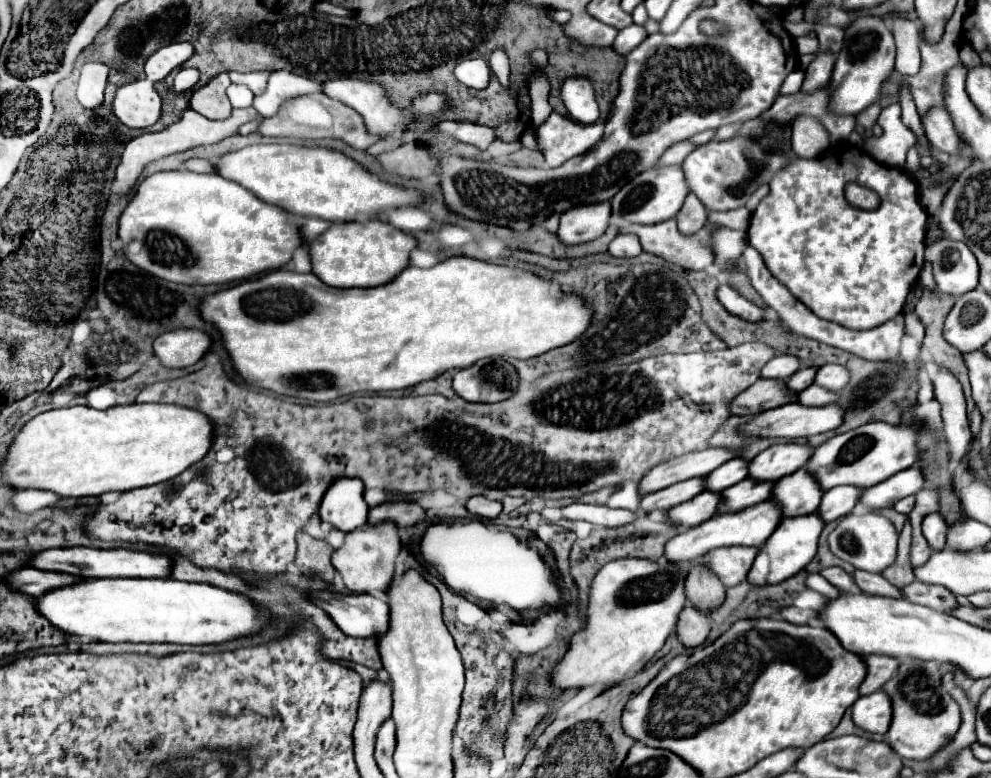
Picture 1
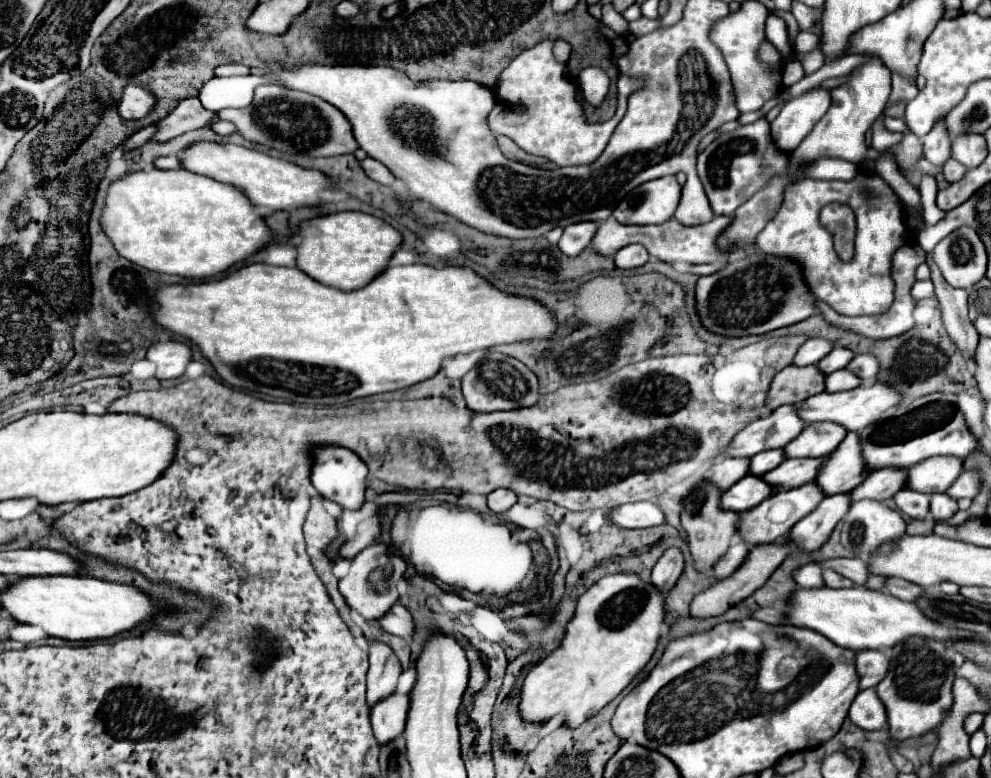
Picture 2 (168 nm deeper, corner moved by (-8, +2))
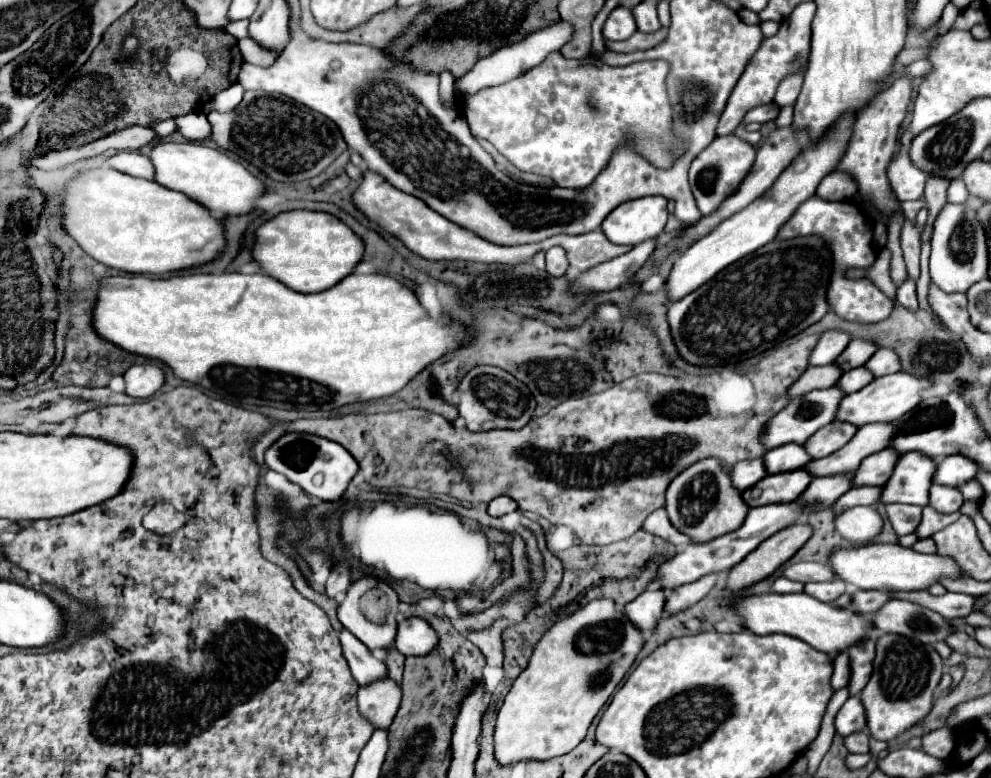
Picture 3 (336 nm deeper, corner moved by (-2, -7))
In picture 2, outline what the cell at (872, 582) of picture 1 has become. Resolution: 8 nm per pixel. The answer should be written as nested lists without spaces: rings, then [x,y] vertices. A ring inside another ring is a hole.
[[[852,557],[852,559],[830,559],[824,563],[824,567],[834,569],[836,573],[848,577],[850,581],[854,581],[856,585],[866,585],[870,571],[868,571],[868,563],[860,557]]]

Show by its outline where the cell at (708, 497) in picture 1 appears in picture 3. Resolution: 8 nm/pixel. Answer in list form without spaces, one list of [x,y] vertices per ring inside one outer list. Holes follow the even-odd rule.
[[[804,468],[792,472],[780,472],[776,476],[766,476],[756,482],[752,488],[744,490],[744,500],[750,508],[778,504],[778,502],[792,502],[796,500],[812,482],[812,474]]]

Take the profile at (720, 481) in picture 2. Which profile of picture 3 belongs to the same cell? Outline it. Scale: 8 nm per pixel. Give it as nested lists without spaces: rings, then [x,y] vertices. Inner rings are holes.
[[[756,458],[756,460],[744,460],[744,462],[738,462],[732,470],[730,470],[730,476],[732,476],[732,482],[738,490],[746,490],[750,488],[752,484],[756,484],[758,480],[762,480],[764,476],[768,476],[766,468],[764,468],[764,460],[762,458]]]

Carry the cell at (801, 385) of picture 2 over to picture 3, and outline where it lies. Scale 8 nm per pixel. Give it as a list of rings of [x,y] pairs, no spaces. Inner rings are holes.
[[[828,364],[828,366],[810,366],[800,380],[796,380],[792,384],[792,388],[788,390],[788,396],[804,396],[814,388],[830,388],[836,384],[836,380],[840,380],[842,370],[838,368],[838,364]]]

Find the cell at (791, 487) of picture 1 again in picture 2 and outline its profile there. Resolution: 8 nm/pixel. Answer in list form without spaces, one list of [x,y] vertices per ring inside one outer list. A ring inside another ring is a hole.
[[[846,433],[846,439],[822,461],[822,467],[818,469],[818,487],[826,491],[826,497],[848,493],[852,487],[864,481],[868,475],[862,455],[860,455],[860,443],[858,433]]]

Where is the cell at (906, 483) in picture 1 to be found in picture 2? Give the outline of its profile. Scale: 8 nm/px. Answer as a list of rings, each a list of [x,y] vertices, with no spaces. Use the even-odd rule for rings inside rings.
[[[930,457],[906,471],[904,489],[926,495],[944,493],[962,471],[964,465],[958,457]]]

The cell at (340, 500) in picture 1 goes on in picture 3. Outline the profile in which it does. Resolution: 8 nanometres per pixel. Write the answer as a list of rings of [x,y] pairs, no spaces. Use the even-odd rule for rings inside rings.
[[[284,434],[280,436],[264,454],[264,462],[270,470],[284,474],[290,482],[298,484],[306,494],[316,496],[320,500],[338,500],[344,490],[348,488],[352,476],[358,470],[356,460],[352,454],[342,448],[340,444],[322,438],[322,436],[312,436],[312,434]]]

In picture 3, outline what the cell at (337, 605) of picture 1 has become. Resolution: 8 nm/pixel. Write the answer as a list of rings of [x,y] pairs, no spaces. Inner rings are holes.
[[[412,616],[398,622],[396,648],[404,656],[424,656],[426,652],[432,652],[436,644],[438,644],[438,634],[424,618]]]

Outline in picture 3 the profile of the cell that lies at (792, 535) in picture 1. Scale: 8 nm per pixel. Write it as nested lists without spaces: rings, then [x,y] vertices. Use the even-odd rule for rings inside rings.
[[[854,486],[840,500],[836,500],[834,514],[840,514],[852,506],[872,506],[878,504],[882,496],[882,486]]]

